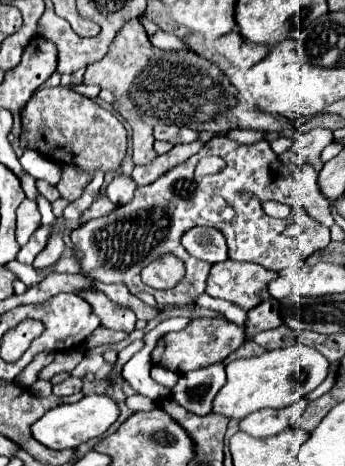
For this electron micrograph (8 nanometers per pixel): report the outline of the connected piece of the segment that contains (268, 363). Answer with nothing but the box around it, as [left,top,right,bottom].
[213,344,329,420]

